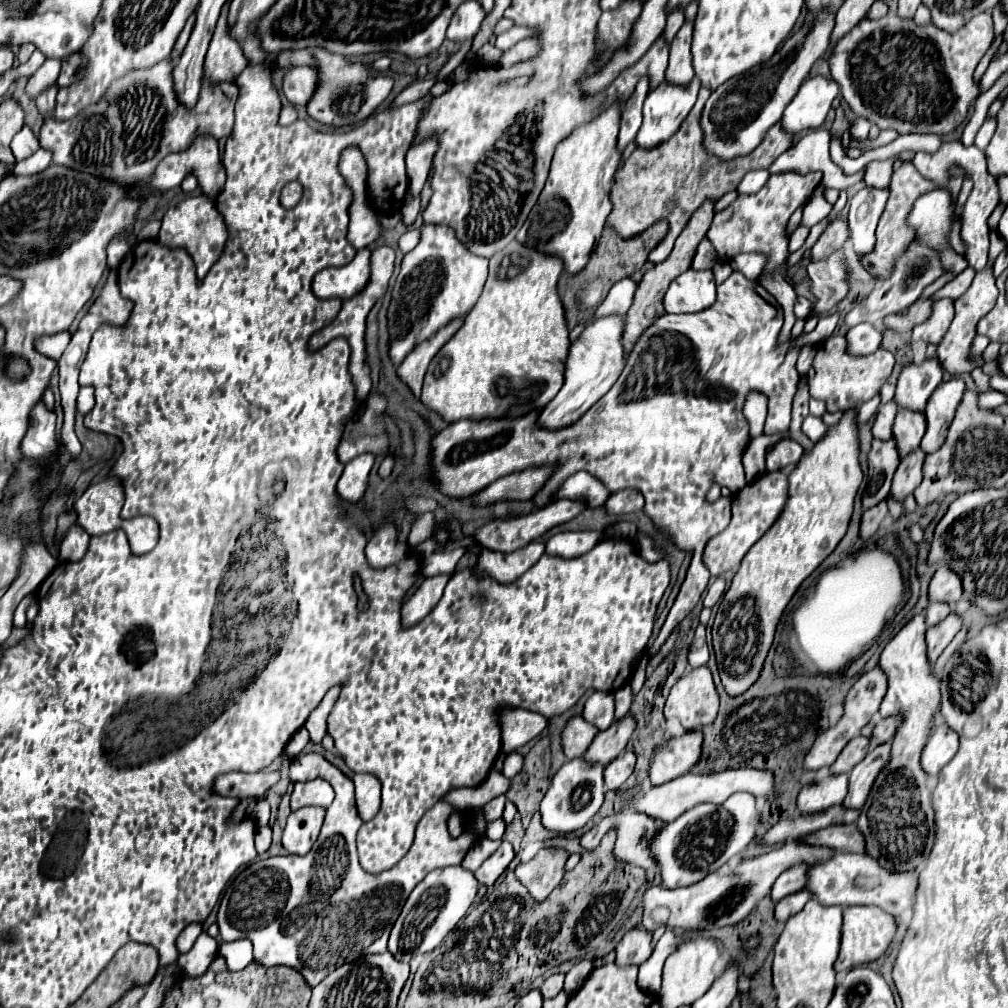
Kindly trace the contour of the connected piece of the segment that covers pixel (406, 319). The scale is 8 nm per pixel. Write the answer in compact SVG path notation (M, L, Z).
M422 225L420 233L422 239L416 249L404 255L388 309L390 357L394 365L400 365L418 343L426 341L442 325L468 313L478 301L488 277L488 259L470 253L456 239L454 229L442 225Z

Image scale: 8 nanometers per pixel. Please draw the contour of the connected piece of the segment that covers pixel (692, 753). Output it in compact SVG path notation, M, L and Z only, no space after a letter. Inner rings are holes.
M690 731L690 735L672 737L664 749L658 749L650 767L650 783L668 783L700 763L702 757L702 731Z

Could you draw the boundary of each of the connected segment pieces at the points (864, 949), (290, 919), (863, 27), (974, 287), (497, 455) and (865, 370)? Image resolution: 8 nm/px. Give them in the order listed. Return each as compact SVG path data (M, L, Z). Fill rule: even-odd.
M874 905L870 907L848 907L844 909L844 923L842 923L842 941L840 941L840 955L834 963L836 971L848 971L852 967L870 963L878 959L890 941L894 939L896 933L896 923L894 917Z
M308 753L290 763L288 779L292 783L312 781L316 777L326 779L332 785L336 797L334 797L334 803L326 811L322 833L316 845L312 847L312 851L304 857L286 855L286 857L260 859L252 863L234 879L234 883L226 887L222 901L220 901L220 911L218 911L218 927L220 927L222 941L250 939L254 943L254 961L262 963L264 967L288 965L296 969L298 973L302 973L302 977L306 979L310 987L318 985L328 973L332 973L336 967L348 961L360 959L362 955L384 953L390 929L398 917L398 909L402 909L402 903L406 901L410 891L416 887L416 883L420 883L434 869L460 865L468 849L474 845L474 841L486 833L486 819L480 809L474 809L472 811L476 819L474 833L464 831L458 839L452 839L446 829L448 805L446 801L438 801L418 821L416 845L410 847L408 855L402 859L402 865L382 871L378 875L372 875L360 867L358 853L356 853L356 833L360 829L360 817L356 813L356 803L354 803L354 783L340 769L336 769L322 755L316 755L316 753Z
M992 13L970 19L956 33L938 29L936 25L916 25L912 19L900 19L898 15L886 15L878 21L858 21L832 49L828 57L832 79L840 85L844 101L850 105L854 115L866 117L880 129L896 129L904 133L936 133L946 135L954 131L966 117L970 105L980 95L980 85L974 81L974 69L988 51L994 39Z
M984 267L982 271L976 273L970 289L960 299L954 301L954 305L956 305L956 317L954 317L948 333L944 335L944 341L938 343L938 359L940 359L940 365L950 375L972 373L976 367L980 367L982 359L980 357L970 357L970 347L972 347L972 341L976 337L976 323L994 307L996 299L998 299L998 287L994 283L992 267Z
M734 271L722 285L718 285L718 299L706 311L690 313L690 315L668 315L668 313L662 315L640 335L628 357L626 369L622 371L614 387L598 403L594 403L594 407L590 407L578 421L574 421L568 427L556 431L546 431L538 427L536 421L540 417L538 415L540 411L532 411L522 417L504 417L504 419L482 419L482 421L462 419L452 423L448 429L444 429L432 443L434 447L432 469L438 481L438 489L444 495L458 499L480 493L490 483L494 483L494 479L500 479L502 475L510 475L514 471L522 471L526 467L536 467L546 463L554 463L558 469L552 475L550 483L546 483L546 487L538 491L538 495L532 499L536 507L548 505L550 495L554 493L554 489L558 489L562 479L578 471L588 471L590 475L600 479L610 493L626 487L642 491L646 499L644 511L654 521L654 525L664 533L668 533L670 537L674 537L672 541L678 549L692 551L694 555L690 563L690 571L668 613L668 619L660 629L656 641L646 651L648 659L660 651L672 629L696 607L702 593L706 591L710 573L718 577L724 571L736 569L744 559L744 555L748 553L748 549L776 523L788 499L788 477L782 471L764 473L752 485L746 485L744 481L742 453L750 443L748 421L742 415L746 395L752 391L766 395L768 412L764 432L766 435L773 435L789 430L792 402L798 391L798 371L794 367L798 359L798 351L788 349L786 343L780 347L772 347L776 345L776 337L782 327L782 309L772 307L762 295L756 293L756 289L758 289L756 281L750 281L742 273ZM714 483L720 487L728 487L732 494L728 497L720 497L716 503L708 503L706 493Z
M832 335L824 343L820 343L818 353L814 357L816 375L812 377L812 381L808 381L810 397L822 399L830 413L856 409L860 403L866 403L868 399L878 395L878 391L882 387L882 379L886 379L894 367L894 355L890 351L878 349L872 355L854 357L854 355L848 355L846 347L848 347L848 341L844 335Z

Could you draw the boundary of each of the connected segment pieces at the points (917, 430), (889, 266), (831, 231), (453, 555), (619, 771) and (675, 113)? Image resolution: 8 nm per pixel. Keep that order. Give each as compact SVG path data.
M900 409L894 421L894 437L898 439L898 451L900 457L914 451L914 447L920 447L920 441L926 433L926 419L924 413Z
M902 163L902 167L898 169L898 177L894 175L894 179L892 179L890 197L888 197L884 213L882 213L882 220L878 223L878 229L876 229L876 239L878 239L876 241L876 247L874 247L874 251L870 255L866 255L866 259L860 259L860 263L862 263L862 267L866 271L870 271L872 275L876 275L880 279L890 277L890 271L894 269L894 259L914 239L914 227L908 225L908 213L910 213L910 209L912 209L914 201L920 195L930 193L934 189L938 189L938 185L934 181L922 177L912 163Z
M838 217L834 219L826 229L824 233L820 235L820 239L814 243L812 247L812 259L818 261L818 259L824 259L826 255L830 255L832 251L844 247L844 243L848 241L850 237L850 231L848 231L848 223L844 217Z
M458 547L451 552L433 554L424 560L421 573L424 577L452 575L464 553L465 549Z
M626 751L620 755L620 759L614 759L614 763L608 763L604 769L604 783L608 789L616 791L624 785L624 781L632 775L636 763L636 755L632 751Z
M694 77L690 85L674 85L662 81L644 101L644 123L638 131L638 147L656 147L670 139L696 103L700 81Z

